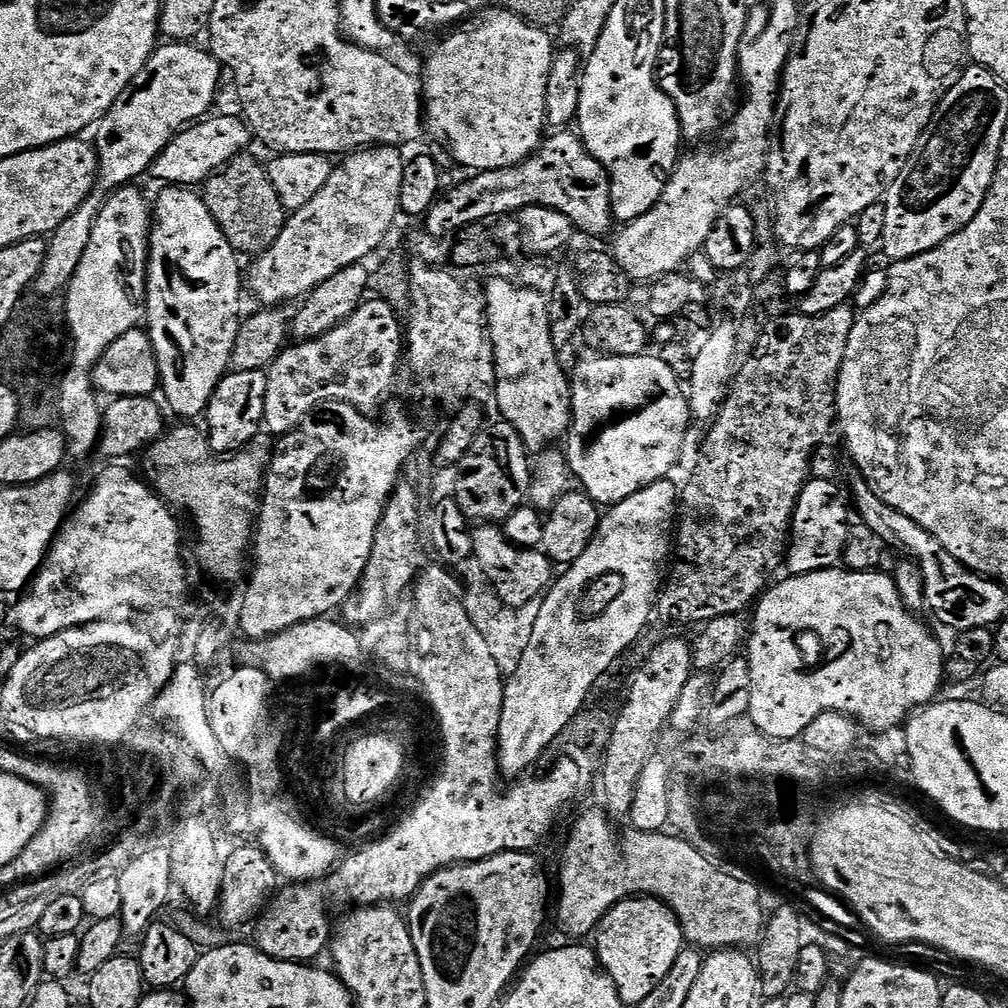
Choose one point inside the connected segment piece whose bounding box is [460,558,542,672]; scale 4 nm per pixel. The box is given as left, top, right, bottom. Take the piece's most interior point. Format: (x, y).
(507, 631)

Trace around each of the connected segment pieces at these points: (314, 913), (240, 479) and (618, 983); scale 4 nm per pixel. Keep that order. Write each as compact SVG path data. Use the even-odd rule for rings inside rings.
M292 882L281 887L267 908L257 919L256 932L252 937L253 943L260 952L272 957L275 960L290 961L292 963L307 963L315 961L315 957L329 947L332 937L332 921L328 918L328 908L326 906L325 885L312 882Z
M180 422L177 428L169 427L167 431L161 435L159 440L153 440L151 444L148 445L146 451L143 453L144 456L144 472L143 475L146 477L147 483L150 485L153 492L168 505L169 508L175 510L177 513L186 515L192 519L192 524L196 527L196 564L209 576L212 580L218 580L221 585L225 585L231 580L239 580L245 575L246 564L244 568L244 559L249 559L250 549L254 544L254 529L256 526L256 521L260 515L260 502L262 499L262 493L264 490L264 477L268 474L268 467L272 461L272 454L274 451L274 440L273 437L268 434L268 432L261 430L256 433L256 437L248 443L244 448L240 448L231 454L217 454L212 451L212 447L208 444L208 437L203 431L200 432L196 428L191 428L191 423Z
M645 895L625 898L620 903L613 905L596 925L595 936L595 954L600 959L604 971L608 973L608 977L614 982L620 1000L625 1006L639 1006L646 998L650 998L650 994L654 994L654 990L658 990L662 978L666 978L666 974L670 974L678 954L686 947L684 930L672 910L663 901Z

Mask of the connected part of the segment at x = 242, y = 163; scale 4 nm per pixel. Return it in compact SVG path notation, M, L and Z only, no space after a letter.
M252 154L235 156L225 168L208 177L202 185L202 195L210 214L214 214L214 222L218 222L222 234L226 234L226 242L230 242L238 254L255 257L282 234L286 206L270 182L267 167L259 164Z

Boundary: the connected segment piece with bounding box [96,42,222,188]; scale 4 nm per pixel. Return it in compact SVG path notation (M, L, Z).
M166 42L159 45L105 116L110 124L110 136L102 137L96 144L99 179L103 183L111 182L111 187L116 188L145 175L177 133L212 110L220 71L222 66L216 57L196 44Z

